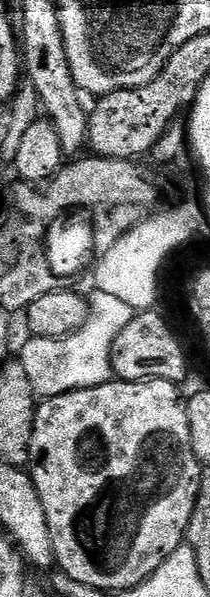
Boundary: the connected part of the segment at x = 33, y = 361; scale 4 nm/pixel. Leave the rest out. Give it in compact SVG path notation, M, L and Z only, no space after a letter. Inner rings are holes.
M93 289L91 293L87 295L88 318L73 334L68 334L64 338L29 337L27 339L29 342L25 344L24 351L18 354L18 360L26 368L26 376L30 378L34 392L41 399L56 398L60 394L94 388L101 386L103 382L113 381L112 349L114 348L114 340L118 340L118 332L122 332L122 328L126 328L126 324L135 317L136 312L124 301L118 300L115 296L110 296L107 292Z

